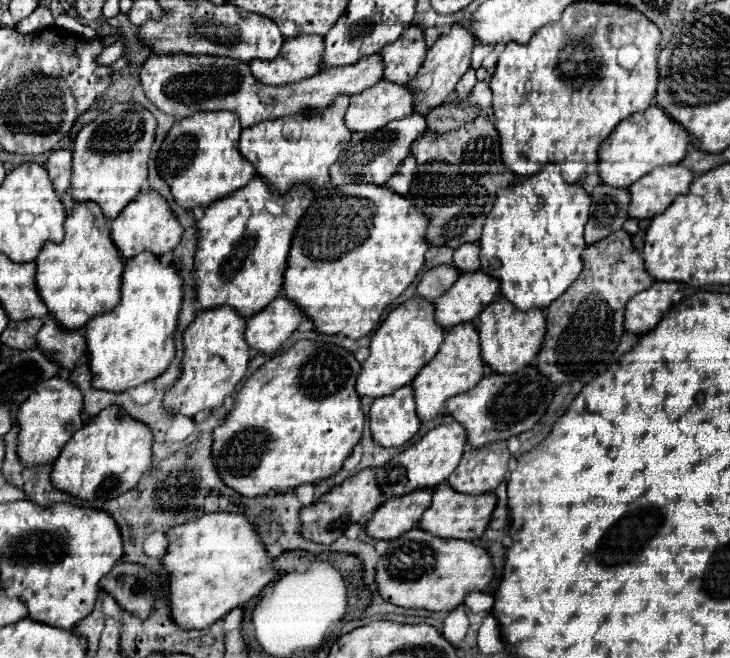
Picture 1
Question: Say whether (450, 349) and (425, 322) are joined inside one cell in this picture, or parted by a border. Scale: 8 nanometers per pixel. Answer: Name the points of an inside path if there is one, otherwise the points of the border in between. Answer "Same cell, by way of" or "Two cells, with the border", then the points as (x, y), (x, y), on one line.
Two cells, with the border (412, 384), (421, 368), (426, 366), (439, 351), (445, 339), (445, 329)

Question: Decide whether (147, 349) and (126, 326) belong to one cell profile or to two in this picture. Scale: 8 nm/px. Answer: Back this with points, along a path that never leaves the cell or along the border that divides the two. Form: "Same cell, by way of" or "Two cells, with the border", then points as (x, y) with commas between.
Same cell, by way of (138, 330)

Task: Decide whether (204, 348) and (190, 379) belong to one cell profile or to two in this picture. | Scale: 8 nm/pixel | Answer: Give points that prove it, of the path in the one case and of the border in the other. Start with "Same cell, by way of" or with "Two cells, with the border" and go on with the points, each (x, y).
Same cell, by way of (200, 365), (187, 365)

